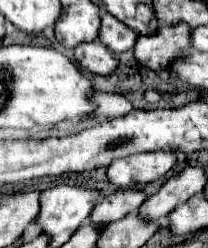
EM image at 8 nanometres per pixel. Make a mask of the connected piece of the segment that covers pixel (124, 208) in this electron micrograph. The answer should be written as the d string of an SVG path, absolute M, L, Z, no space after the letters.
M125 189L125 191L115 191L107 197L103 197L97 205L95 205L95 213L91 213L91 223L93 225L109 225L111 221L123 219L125 215L131 215L139 209L139 205L145 199L145 191L141 189Z

